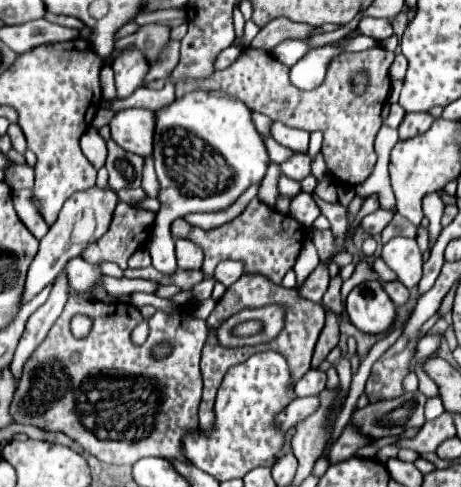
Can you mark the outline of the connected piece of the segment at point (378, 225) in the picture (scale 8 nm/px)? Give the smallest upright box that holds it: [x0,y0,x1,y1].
[362,208,394,236]

